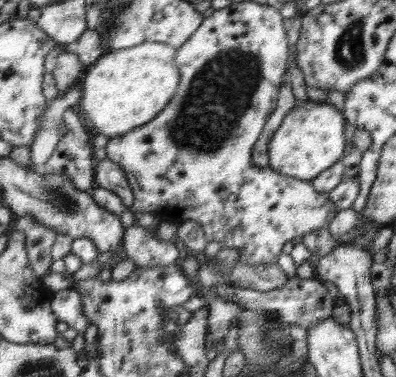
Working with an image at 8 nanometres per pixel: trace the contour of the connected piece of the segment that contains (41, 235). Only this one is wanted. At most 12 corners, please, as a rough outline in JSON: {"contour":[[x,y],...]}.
{"contour":[[17,218],[17,229],[27,232],[30,262],[40,277],[49,275],[51,249],[57,233]]}

